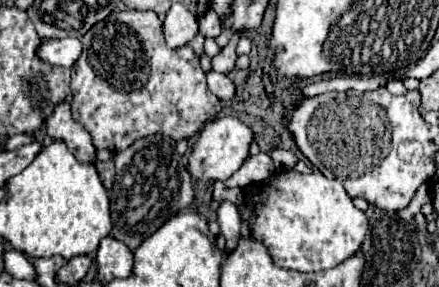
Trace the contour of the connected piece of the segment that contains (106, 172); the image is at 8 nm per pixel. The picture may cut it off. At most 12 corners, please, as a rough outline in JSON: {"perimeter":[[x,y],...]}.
{"perimeter":[[96,161],[102,185],[114,185],[114,161]]}

